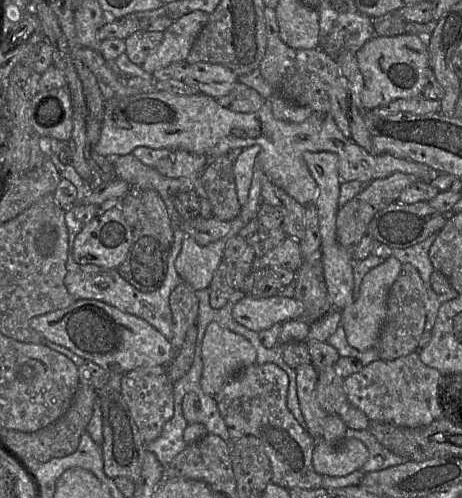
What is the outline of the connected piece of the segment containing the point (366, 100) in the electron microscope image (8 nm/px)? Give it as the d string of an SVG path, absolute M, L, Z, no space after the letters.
M416 34L375 35L355 53L355 56L364 80L361 102L367 111L397 99L411 98L422 93L430 69L425 38Z

